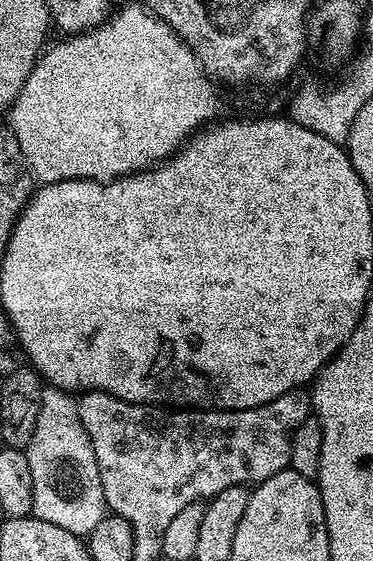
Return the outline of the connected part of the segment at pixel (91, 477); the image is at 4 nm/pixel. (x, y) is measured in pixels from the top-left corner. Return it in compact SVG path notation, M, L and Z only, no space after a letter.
M43 388L36 431L32 431L32 439L24 452L28 467L32 467L33 516L85 538L94 530L96 523L107 516L108 510L100 471L96 467L96 455L92 451L88 431L84 431L84 423L80 423L78 402L69 392Z

